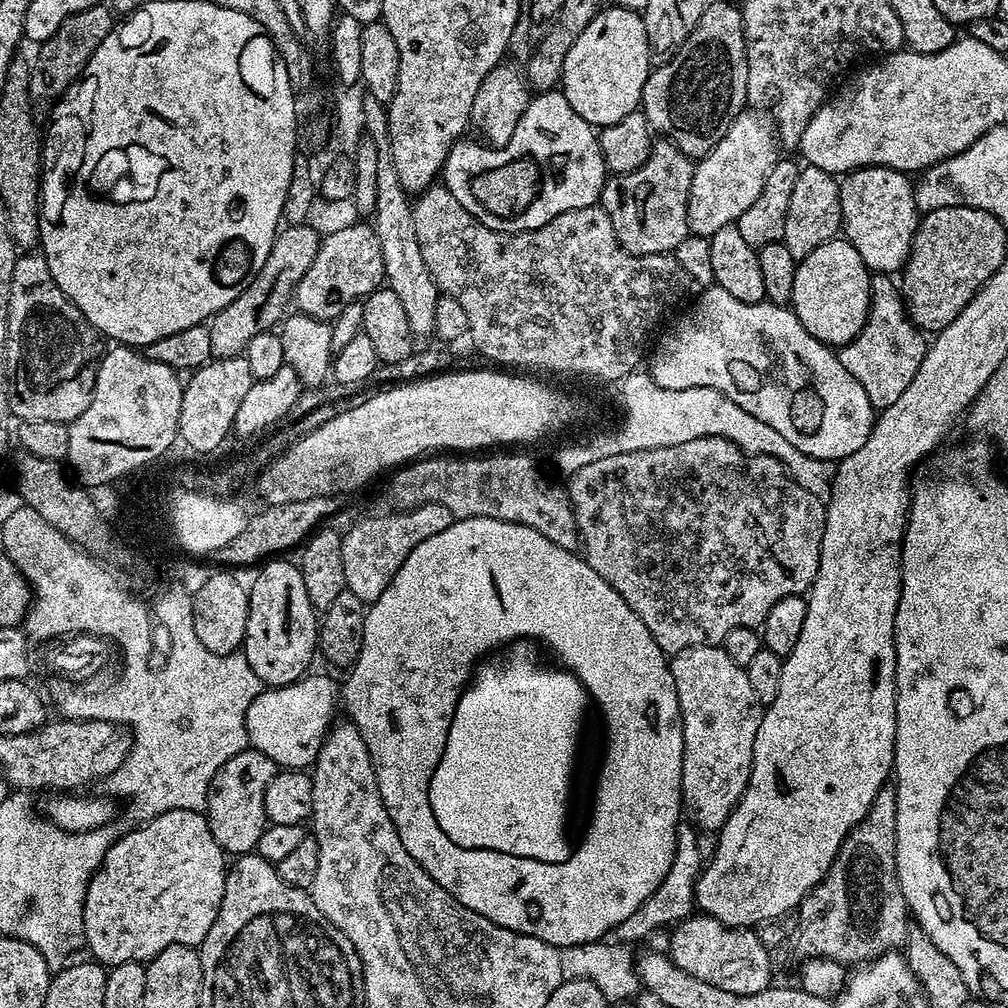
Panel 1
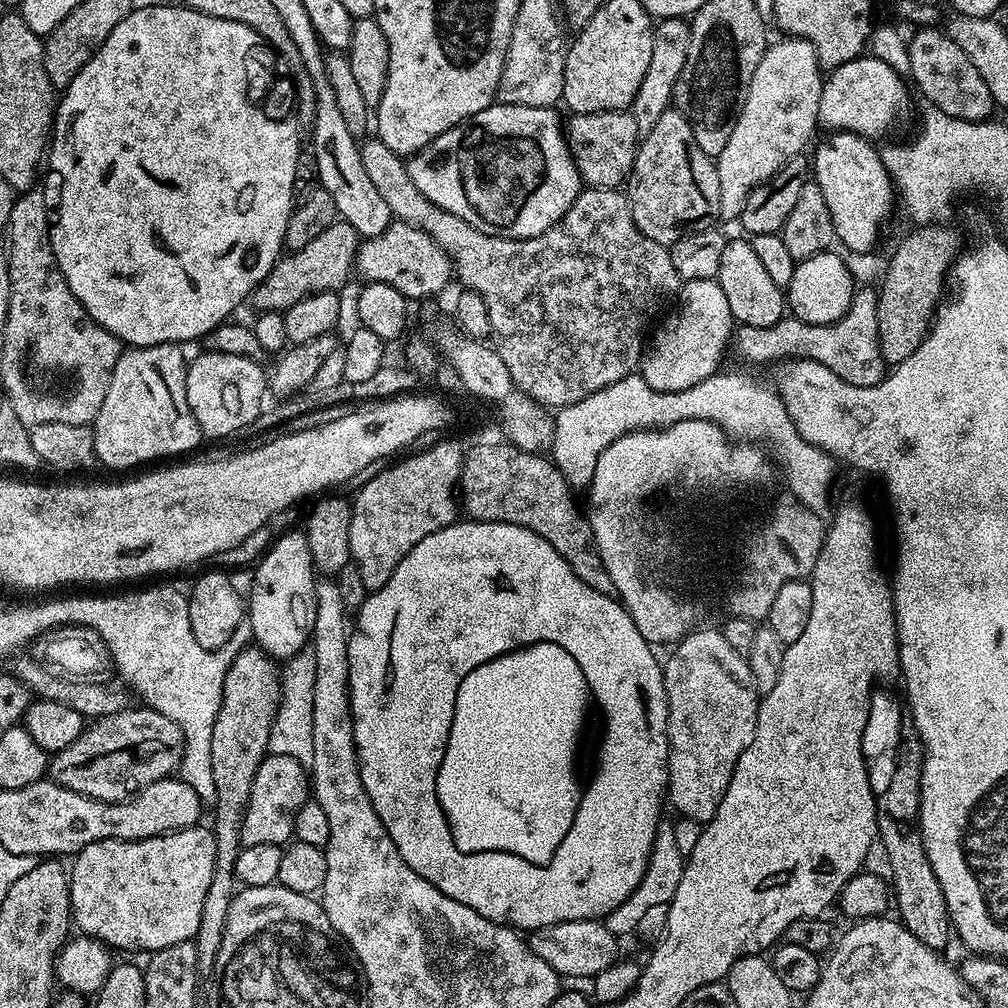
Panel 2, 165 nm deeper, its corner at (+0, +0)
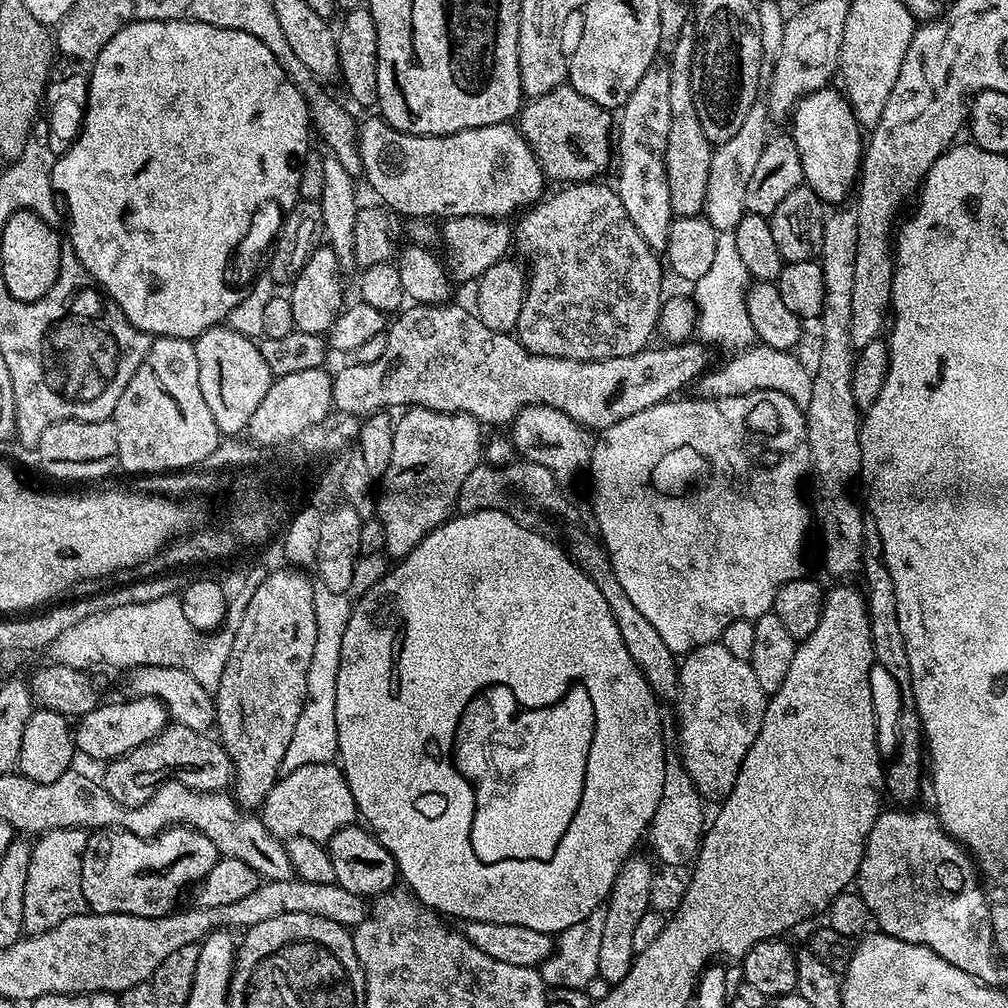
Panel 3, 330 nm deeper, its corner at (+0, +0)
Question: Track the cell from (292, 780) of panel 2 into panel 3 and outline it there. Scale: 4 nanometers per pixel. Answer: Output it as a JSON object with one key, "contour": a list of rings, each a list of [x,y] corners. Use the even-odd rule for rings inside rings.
{"contour":[[[336,762],[304,765],[281,775],[270,794],[266,794],[264,807],[259,809],[258,815],[266,830],[282,841],[314,838],[314,842],[323,845],[327,845],[328,839],[338,834],[338,830],[358,820],[354,794],[350,794],[343,767]]]}

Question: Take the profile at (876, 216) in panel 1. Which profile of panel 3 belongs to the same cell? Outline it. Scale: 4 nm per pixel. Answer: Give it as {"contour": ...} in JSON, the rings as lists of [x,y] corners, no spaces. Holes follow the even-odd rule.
{"contour":[[[835,87],[820,88],[797,102],[791,113],[790,135],[798,146],[798,158],[802,158],[804,184],[818,194],[828,206],[845,203],[848,191],[853,191],[862,167],[862,127],[848,101]]]}

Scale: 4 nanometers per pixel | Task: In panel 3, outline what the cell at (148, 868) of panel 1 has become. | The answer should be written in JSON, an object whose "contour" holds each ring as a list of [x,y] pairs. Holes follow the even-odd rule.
{"contour":[[[106,828],[96,830],[89,835],[88,845],[86,846],[86,854],[82,858],[82,894],[86,898],[88,908],[98,914],[130,914],[131,916],[166,916],[169,912],[177,907],[176,899],[183,894],[184,888],[191,889],[193,886],[199,885],[206,874],[210,874],[210,870],[216,865],[218,853],[214,842],[210,842],[210,838],[206,838],[206,834],[202,834],[193,828],[167,828],[165,832],[160,832],[157,836],[146,838],[138,838],[129,832],[121,832],[119,828]]]}

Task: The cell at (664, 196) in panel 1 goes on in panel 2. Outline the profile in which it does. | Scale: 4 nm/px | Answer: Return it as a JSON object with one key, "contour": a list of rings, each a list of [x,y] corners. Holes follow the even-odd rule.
{"contour":[[[670,106],[654,122],[654,126],[649,132],[643,133],[642,139],[636,150],[632,173],[626,181],[626,195],[630,214],[634,218],[634,226],[646,234],[654,242],[671,246],[691,229],[697,232],[703,228],[713,227],[720,216],[720,203],[718,202],[718,170],[716,161],[711,156],[707,156],[694,142],[694,130],[690,130],[690,122],[686,122],[684,115]]]}

